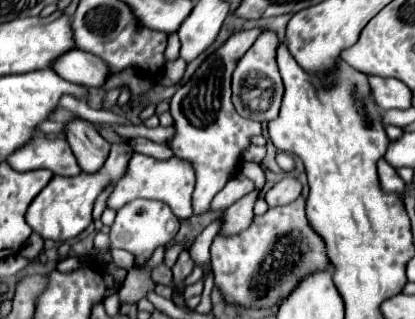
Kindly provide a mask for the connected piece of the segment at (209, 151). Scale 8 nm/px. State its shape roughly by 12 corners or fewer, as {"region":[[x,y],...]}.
{"region":[[262,29],[232,33],[170,101],[168,143],[196,173],[194,215],[238,171],[258,121],[230,75]]}

